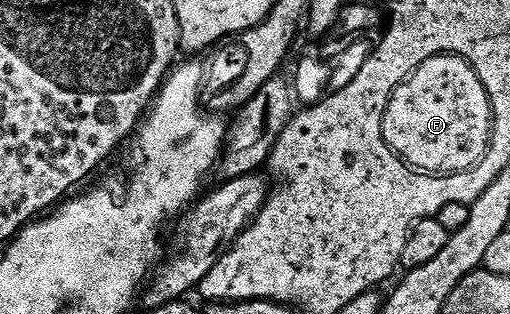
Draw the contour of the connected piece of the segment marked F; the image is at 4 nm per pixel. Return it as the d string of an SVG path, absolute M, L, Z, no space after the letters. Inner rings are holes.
M422 76L409 77L390 96L382 116L384 143L395 151L406 149L401 154L403 163L427 180L450 180L474 173L490 157L486 149L488 91L481 87L442 89L440 78Z

